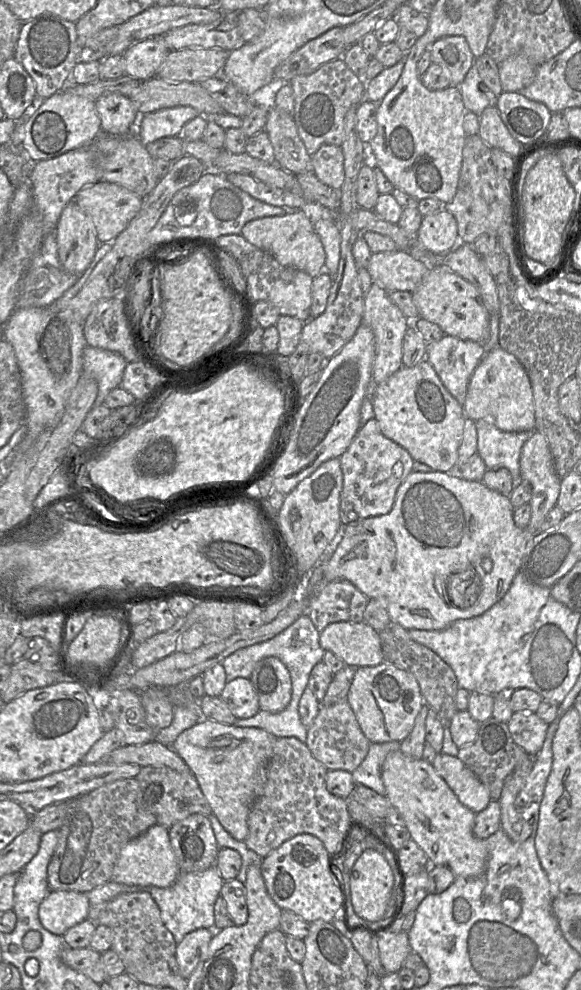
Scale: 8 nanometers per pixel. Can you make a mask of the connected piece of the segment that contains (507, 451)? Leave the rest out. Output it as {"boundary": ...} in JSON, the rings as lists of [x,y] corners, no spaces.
{"boundary":[[[490,419],[475,422],[477,431],[477,453],[487,470],[506,468],[512,476],[513,489],[524,480],[520,470],[522,447],[536,431],[504,432]]]}

